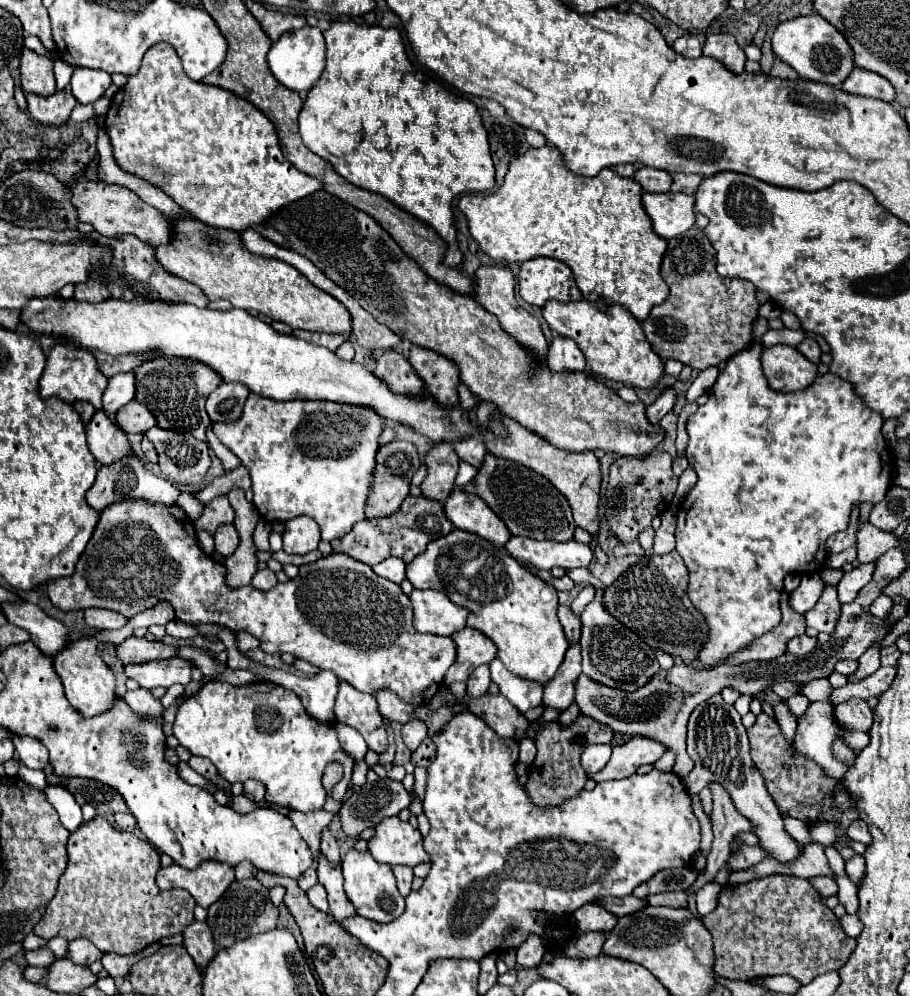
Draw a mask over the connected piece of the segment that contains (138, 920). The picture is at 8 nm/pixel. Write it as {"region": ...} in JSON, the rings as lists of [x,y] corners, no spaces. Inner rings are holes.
{"region":[[[96,816],[90,822],[82,822],[76,832],[68,838],[68,868],[60,876],[58,892],[50,900],[46,916],[36,924],[34,934],[50,940],[62,936],[66,940],[86,938],[100,952],[118,952],[118,954],[138,954],[152,942],[160,942],[164,936],[174,936],[184,930],[194,918],[194,898],[186,890],[160,890],[154,882],[156,872],[160,870],[158,850],[134,836],[132,832],[116,830],[104,816]]]}

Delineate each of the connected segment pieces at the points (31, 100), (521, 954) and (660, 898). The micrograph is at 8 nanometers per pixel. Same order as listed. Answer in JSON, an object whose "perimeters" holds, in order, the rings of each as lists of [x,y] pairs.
{"perimeters":[[[[70,90],[54,92],[50,96],[26,94],[26,100],[28,100],[28,114],[40,124],[50,124],[50,126],[64,124],[72,108],[76,106],[76,98],[72,96]]],[[[536,934],[532,938],[528,938],[528,942],[524,942],[524,946],[520,946],[516,956],[516,964],[522,968],[536,968],[546,952],[544,944],[540,942],[540,938],[536,938]]],[[[664,892],[648,896],[648,902],[652,906],[672,906],[672,908],[684,908],[688,904],[686,892]]]]}

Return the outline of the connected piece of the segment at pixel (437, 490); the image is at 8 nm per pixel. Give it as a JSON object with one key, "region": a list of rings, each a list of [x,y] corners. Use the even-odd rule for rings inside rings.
{"region":[[[452,444],[432,446],[430,452],[426,454],[428,474],[426,474],[424,482],[420,484],[422,494],[426,498],[444,502],[454,488],[454,480],[456,480],[456,474],[458,474],[458,464],[460,464],[460,458],[458,458]]]}

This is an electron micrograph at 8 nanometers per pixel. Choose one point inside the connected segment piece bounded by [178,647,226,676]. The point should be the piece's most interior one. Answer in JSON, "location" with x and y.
{"location":[208,667]}

